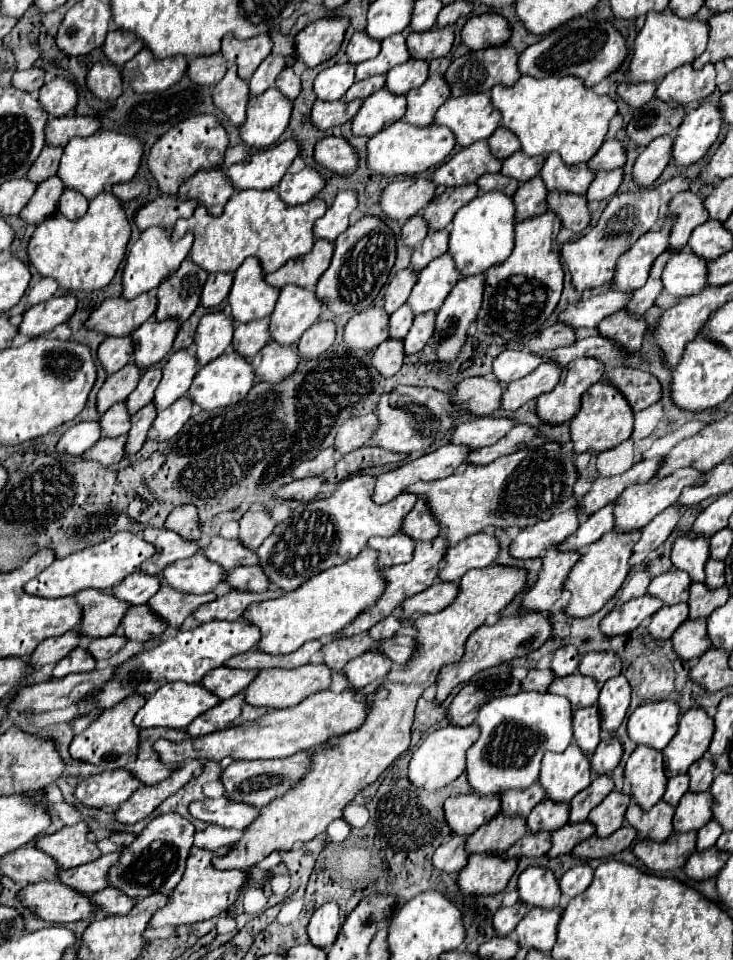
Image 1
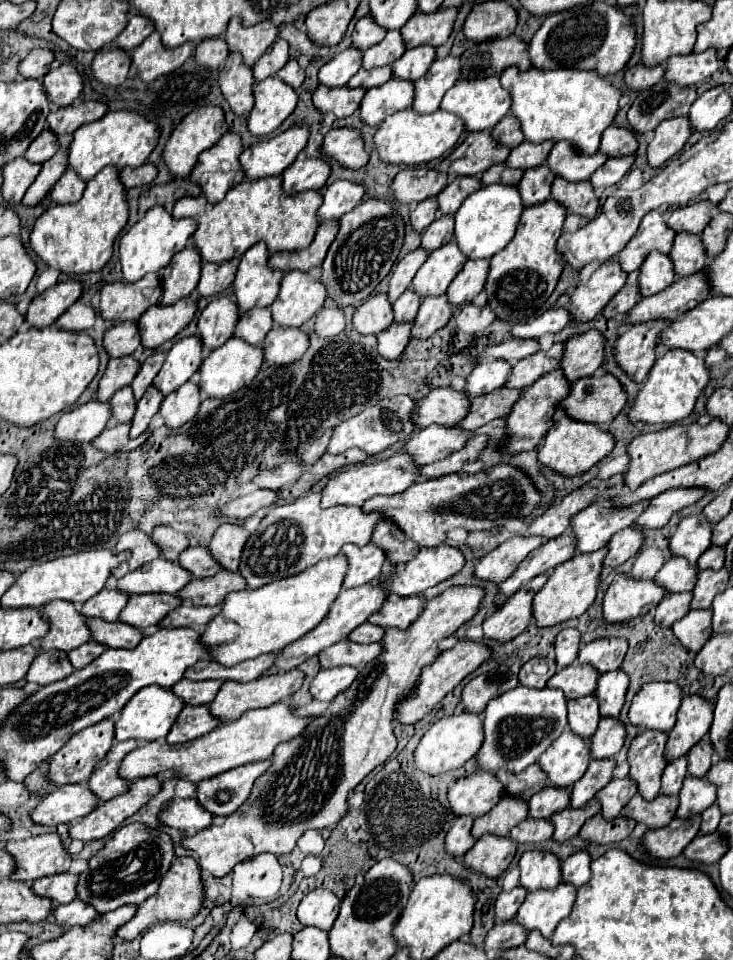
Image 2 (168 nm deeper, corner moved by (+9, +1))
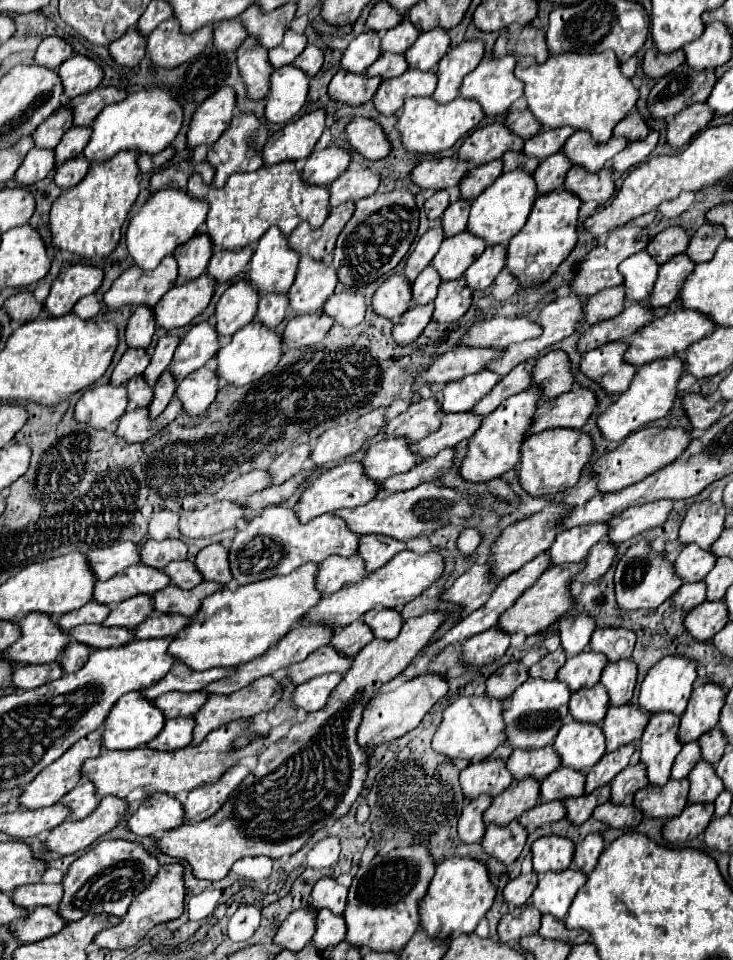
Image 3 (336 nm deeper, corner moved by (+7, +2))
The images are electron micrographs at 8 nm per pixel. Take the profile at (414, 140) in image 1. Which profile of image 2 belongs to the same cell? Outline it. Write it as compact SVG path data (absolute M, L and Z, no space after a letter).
M408 108L408 110L400 110L400 112L388 116L380 124L380 128L374 136L374 142L376 142L378 154L384 162L418 166L418 164L426 164L426 162L442 156L444 152L448 152L458 142L462 132L464 132L462 120L458 120L450 112L436 110L432 114L418 114L412 108Z

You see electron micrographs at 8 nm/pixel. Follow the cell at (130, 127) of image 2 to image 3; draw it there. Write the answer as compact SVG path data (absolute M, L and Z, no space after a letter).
M166 89L138 91L130 93L124 101L108 105L92 123L92 135L84 147L84 157L88 163L104 163L112 159L118 151L138 151L140 155L156 155L166 149L182 125L182 107L172 99Z

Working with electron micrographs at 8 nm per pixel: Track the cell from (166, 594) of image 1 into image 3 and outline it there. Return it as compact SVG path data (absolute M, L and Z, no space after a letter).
M136 595L112 607L110 615L104 619L102 625L108 627L136 627L146 621L154 613L154 599L152 595Z

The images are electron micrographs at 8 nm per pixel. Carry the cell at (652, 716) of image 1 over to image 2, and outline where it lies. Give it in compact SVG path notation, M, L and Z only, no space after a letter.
M674 682L644 684L632 700L628 718L638 728L670 732L676 724L676 712L680 708L680 700L682 690Z

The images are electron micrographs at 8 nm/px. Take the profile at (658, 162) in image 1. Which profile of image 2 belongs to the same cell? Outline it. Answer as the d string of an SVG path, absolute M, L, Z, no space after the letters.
M678 116L674 120L664 120L654 130L654 140L648 144L648 164L652 168L664 166L674 154L678 154L686 140L692 134L692 124L686 116Z

